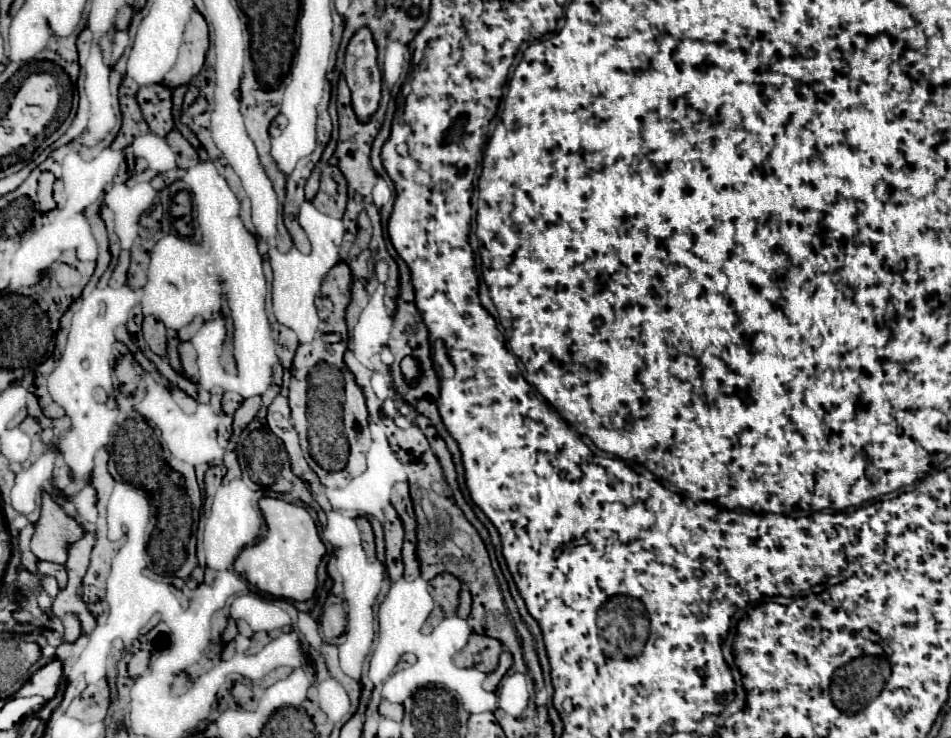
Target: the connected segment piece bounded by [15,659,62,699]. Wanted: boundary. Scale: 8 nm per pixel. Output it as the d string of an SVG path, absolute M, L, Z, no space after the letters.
M54 659L40 671L36 671L32 675L32 681L28 681L15 695L17 697L42 695L44 699L52 699L56 695L60 677L62 677L62 663L60 663L60 659Z

